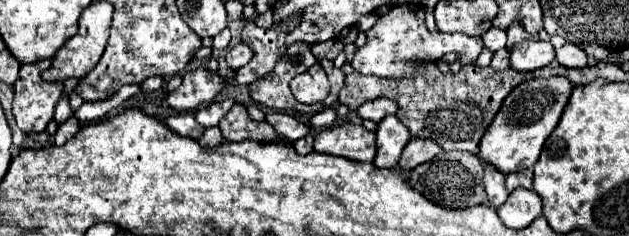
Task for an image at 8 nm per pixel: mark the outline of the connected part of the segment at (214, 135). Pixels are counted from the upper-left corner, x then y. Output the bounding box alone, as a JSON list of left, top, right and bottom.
[198,126,224,146]

